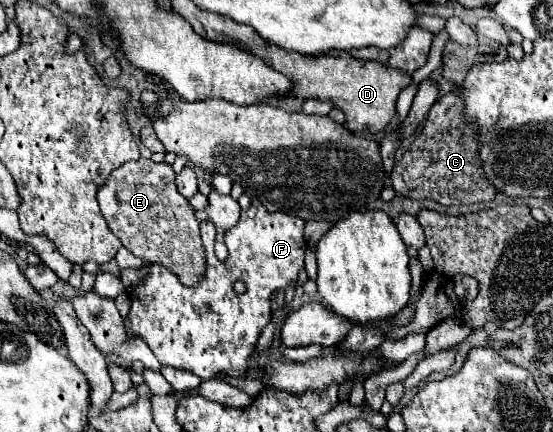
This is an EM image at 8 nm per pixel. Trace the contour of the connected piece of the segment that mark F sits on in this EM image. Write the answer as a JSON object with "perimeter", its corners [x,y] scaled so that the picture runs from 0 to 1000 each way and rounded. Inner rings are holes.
{"perimeter":[[[454,468],[447,486],[436,486],[436,505],[429,523],[407,537],[410,602],[400,606],[389,593],[389,523],[367,514],[363,519],[363,560],[371,574],[371,644],[356,662],[327,662],[327,648],[298,616],[269,616],[266,644],[237,676],[237,718],[226,736],[230,769],[241,778],[255,778],[284,833],[295,847],[313,847],[324,856],[338,856],[363,880],[382,880],[392,866],[414,866],[421,875],[439,875],[450,847],[450,824],[461,810],[472,764],[490,745],[490,681],[519,671],[523,657],[537,653],[537,639],[548,620],[552,597],[552,551],[548,551],[552,509],[508,491],[483,491],[468,468]],[[439,648],[447,657],[443,681],[425,681],[421,657]]]}

